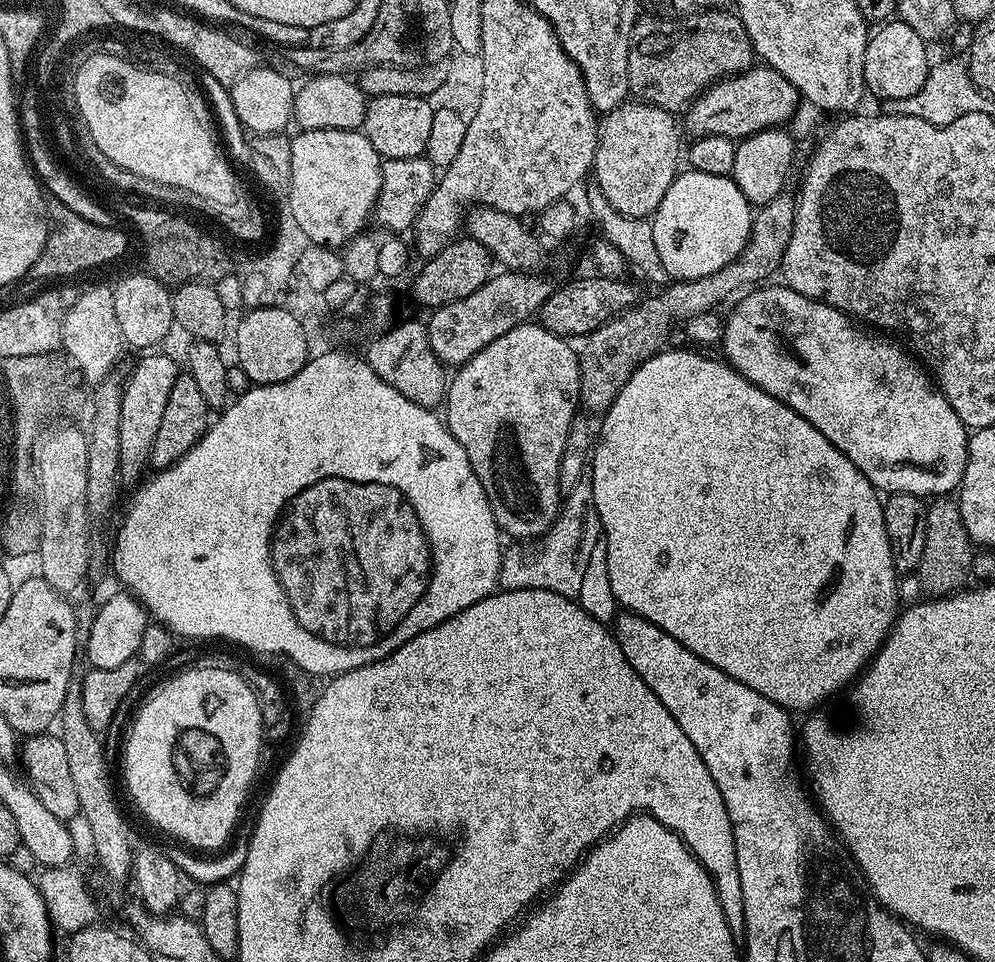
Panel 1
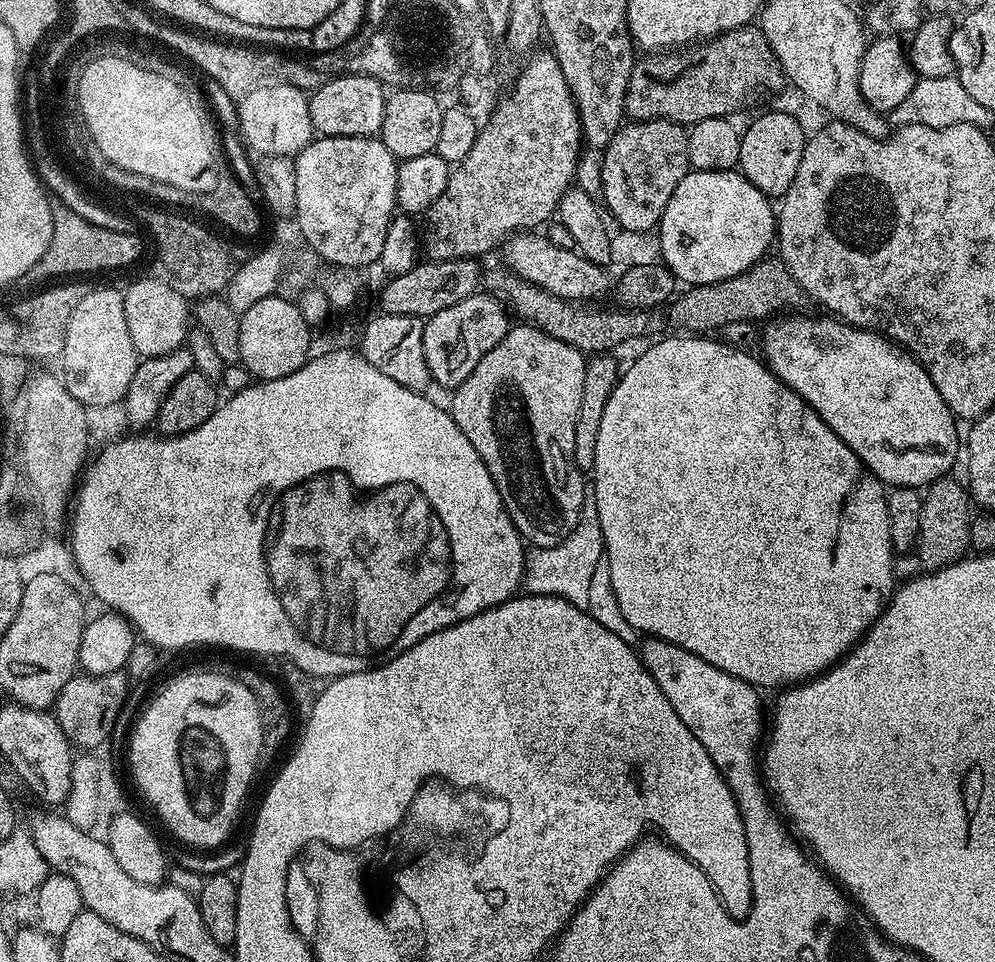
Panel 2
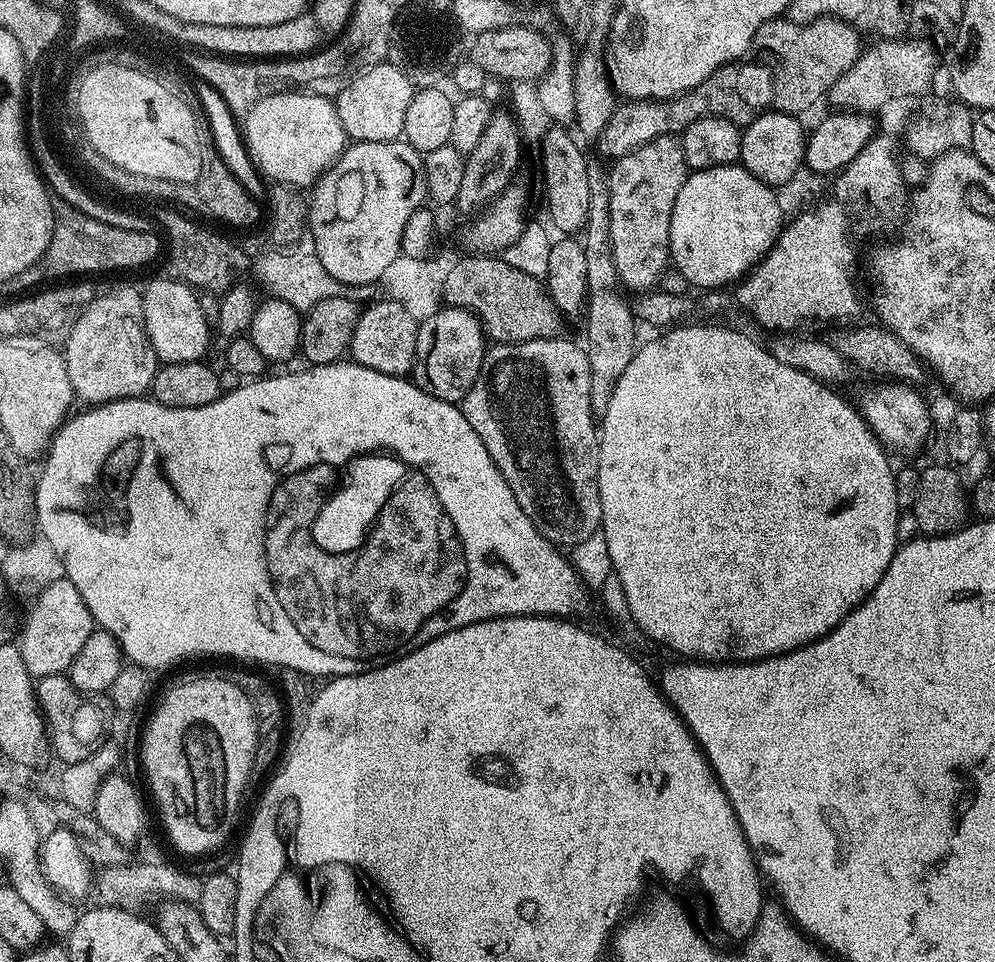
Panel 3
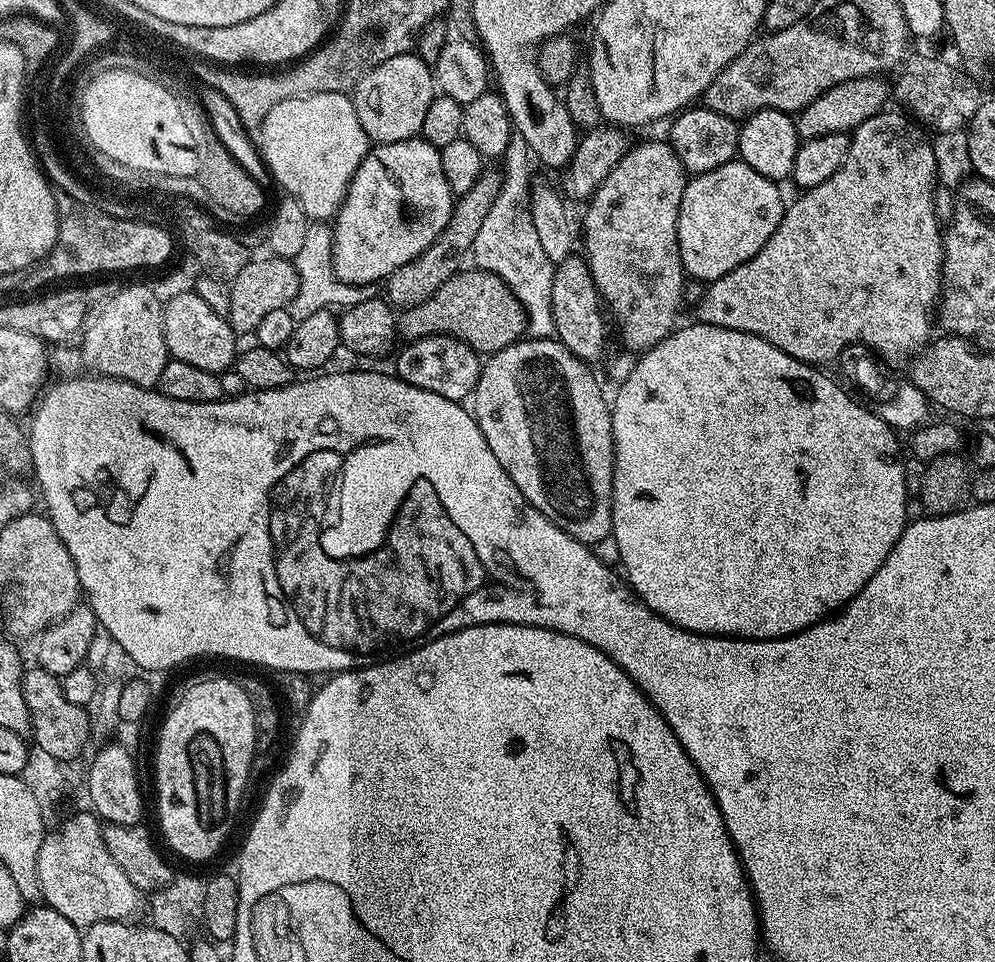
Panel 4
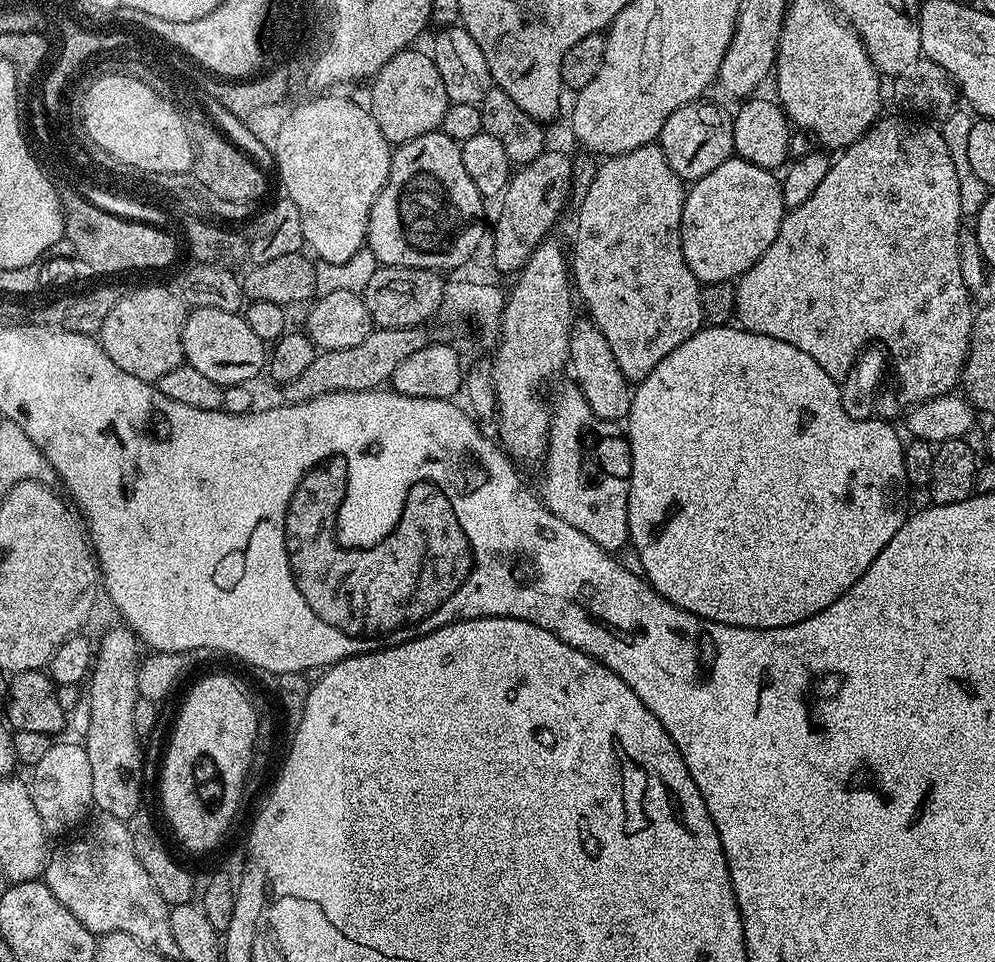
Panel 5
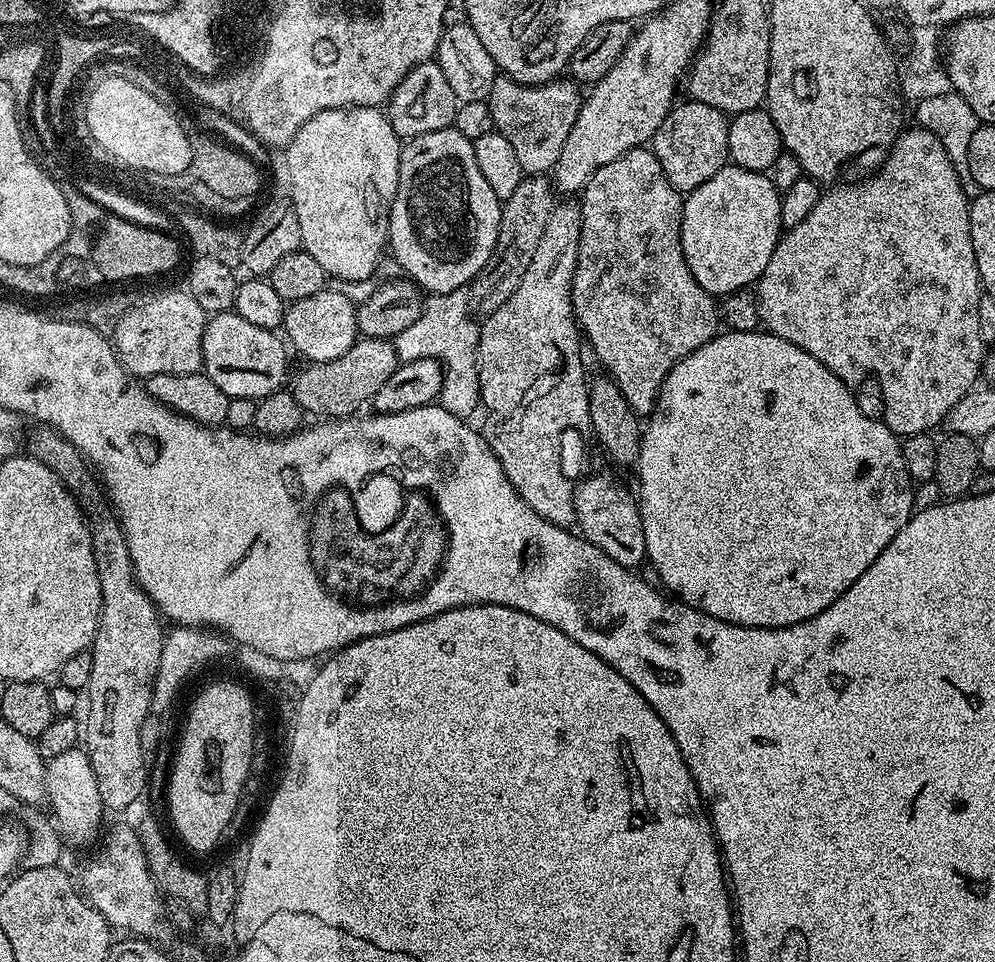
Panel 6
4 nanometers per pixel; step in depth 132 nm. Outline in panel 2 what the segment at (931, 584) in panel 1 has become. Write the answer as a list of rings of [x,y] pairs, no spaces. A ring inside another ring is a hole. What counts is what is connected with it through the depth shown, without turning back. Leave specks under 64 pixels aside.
[[[941,478],[927,485],[922,496],[920,537],[916,540],[914,552],[920,558],[923,567],[928,570],[944,568],[953,564],[955,560],[964,559],[970,548],[971,524],[974,517],[970,493],[961,481],[959,484],[952,479]]]

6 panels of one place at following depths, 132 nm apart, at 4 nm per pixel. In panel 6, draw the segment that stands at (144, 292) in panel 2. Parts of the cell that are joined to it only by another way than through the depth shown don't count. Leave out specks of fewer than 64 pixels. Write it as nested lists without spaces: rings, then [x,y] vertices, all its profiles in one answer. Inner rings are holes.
[[[234,310],[215,313],[205,323],[202,334],[204,375],[229,398],[237,396],[259,402],[271,392],[281,391],[289,379],[288,356],[284,353],[285,341],[276,335],[275,331],[267,328],[250,326],[250,322]]]

